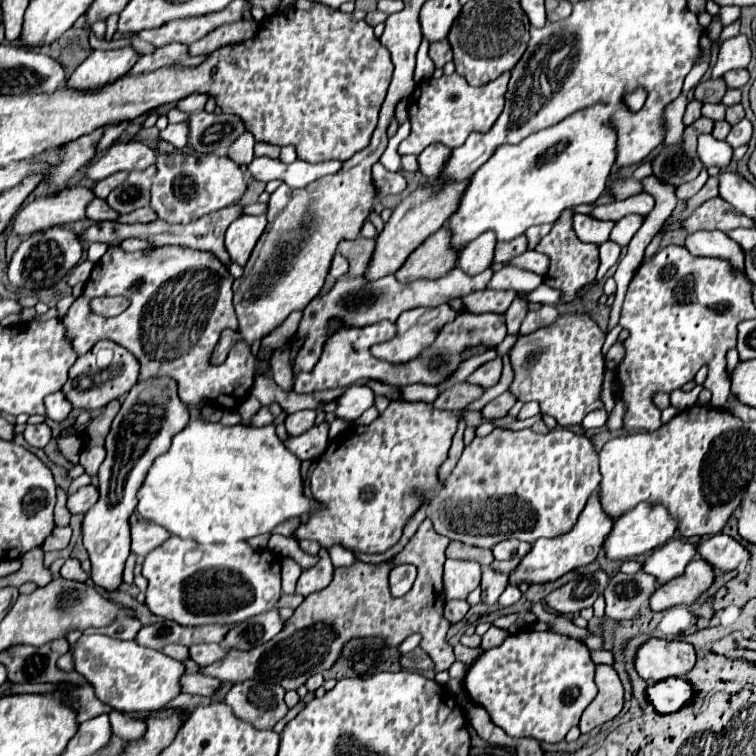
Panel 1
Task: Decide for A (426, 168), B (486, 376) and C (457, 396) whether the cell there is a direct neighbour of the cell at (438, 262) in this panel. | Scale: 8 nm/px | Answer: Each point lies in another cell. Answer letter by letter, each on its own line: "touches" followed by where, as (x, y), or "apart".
A: apart
B: apart
C: apart

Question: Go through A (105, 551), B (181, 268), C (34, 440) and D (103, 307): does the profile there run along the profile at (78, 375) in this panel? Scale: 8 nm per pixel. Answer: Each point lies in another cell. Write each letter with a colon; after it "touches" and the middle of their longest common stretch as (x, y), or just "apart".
A: touches (131, 387)
B: touches (122, 347)
C: apart
D: apart

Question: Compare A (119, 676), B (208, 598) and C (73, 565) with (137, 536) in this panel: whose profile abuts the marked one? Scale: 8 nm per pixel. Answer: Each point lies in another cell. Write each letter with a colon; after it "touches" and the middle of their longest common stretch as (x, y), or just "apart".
A: apart
B: touches (157, 547)
C: apart

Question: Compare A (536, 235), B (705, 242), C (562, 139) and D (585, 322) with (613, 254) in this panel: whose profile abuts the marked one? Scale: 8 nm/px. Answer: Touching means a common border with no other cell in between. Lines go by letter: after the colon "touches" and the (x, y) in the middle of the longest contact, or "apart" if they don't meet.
A: apart
B: apart
C: apart
D: apart

